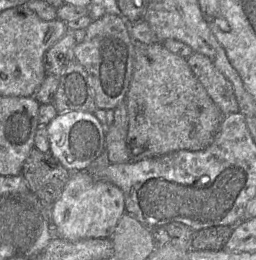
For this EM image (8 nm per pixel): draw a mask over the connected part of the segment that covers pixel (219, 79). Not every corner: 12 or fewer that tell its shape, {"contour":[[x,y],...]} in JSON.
{"contour":[[203,54],[186,58],[223,116],[239,112],[231,82]]}

